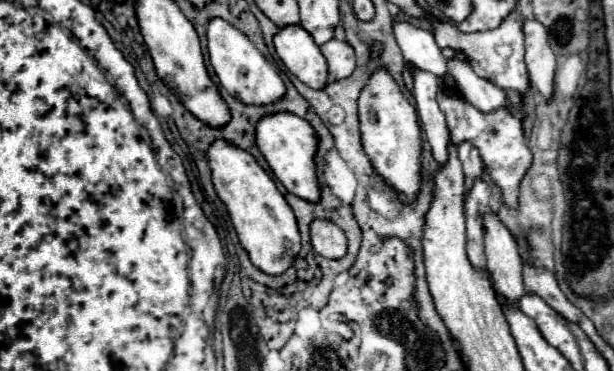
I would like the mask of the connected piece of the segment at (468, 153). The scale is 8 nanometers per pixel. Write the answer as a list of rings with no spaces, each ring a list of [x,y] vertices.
[[[461,143],[457,147],[459,161],[463,165],[463,175],[465,175],[465,195],[471,191],[471,185],[483,175],[483,163],[477,153],[477,149],[471,143]]]

